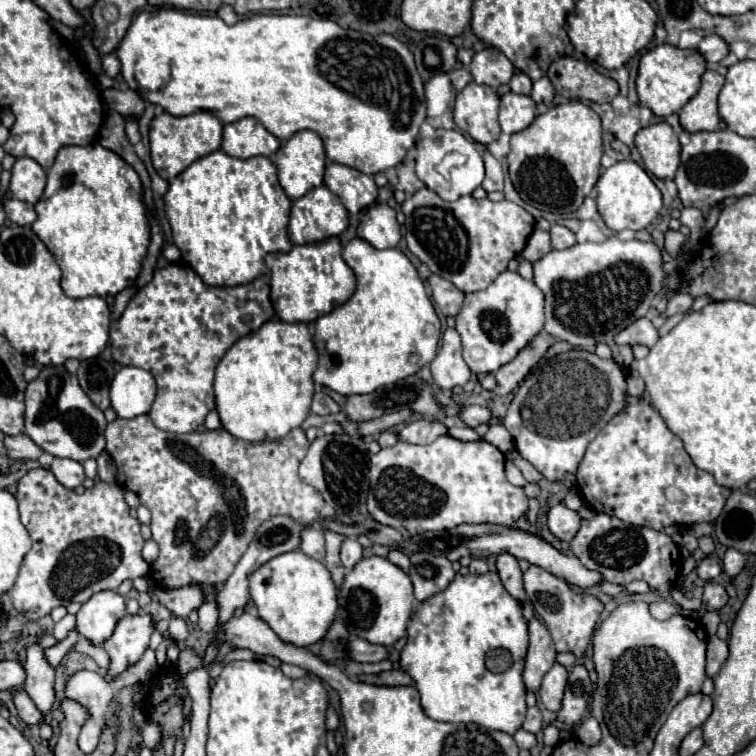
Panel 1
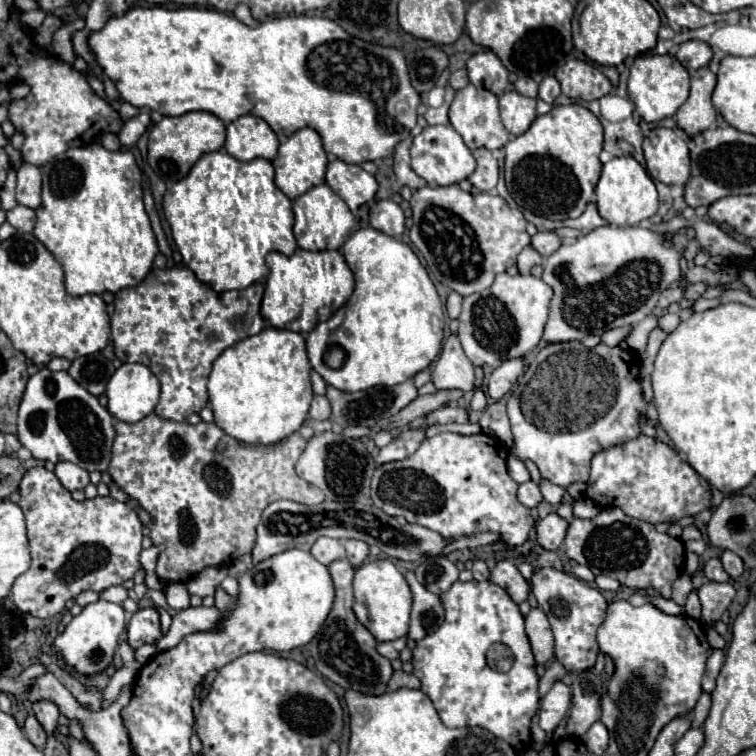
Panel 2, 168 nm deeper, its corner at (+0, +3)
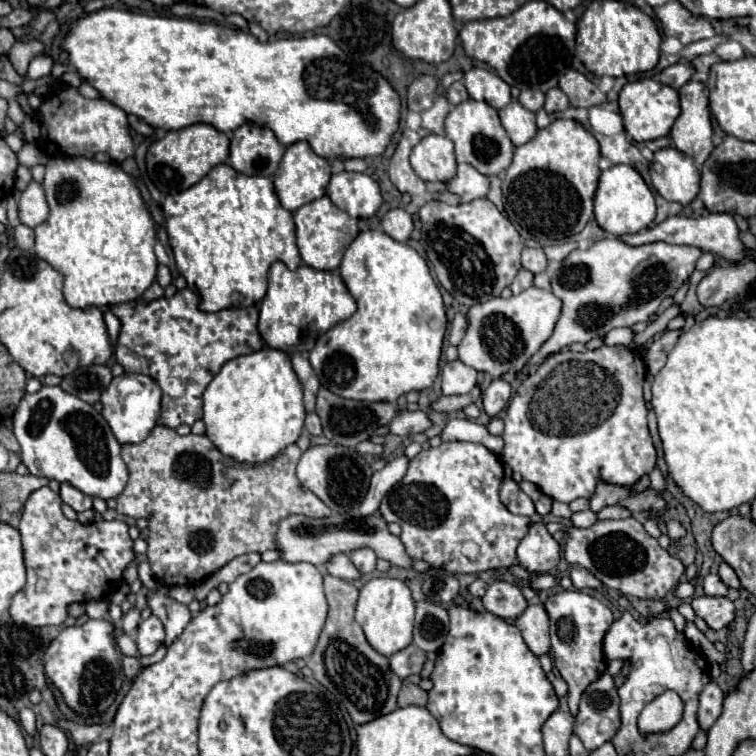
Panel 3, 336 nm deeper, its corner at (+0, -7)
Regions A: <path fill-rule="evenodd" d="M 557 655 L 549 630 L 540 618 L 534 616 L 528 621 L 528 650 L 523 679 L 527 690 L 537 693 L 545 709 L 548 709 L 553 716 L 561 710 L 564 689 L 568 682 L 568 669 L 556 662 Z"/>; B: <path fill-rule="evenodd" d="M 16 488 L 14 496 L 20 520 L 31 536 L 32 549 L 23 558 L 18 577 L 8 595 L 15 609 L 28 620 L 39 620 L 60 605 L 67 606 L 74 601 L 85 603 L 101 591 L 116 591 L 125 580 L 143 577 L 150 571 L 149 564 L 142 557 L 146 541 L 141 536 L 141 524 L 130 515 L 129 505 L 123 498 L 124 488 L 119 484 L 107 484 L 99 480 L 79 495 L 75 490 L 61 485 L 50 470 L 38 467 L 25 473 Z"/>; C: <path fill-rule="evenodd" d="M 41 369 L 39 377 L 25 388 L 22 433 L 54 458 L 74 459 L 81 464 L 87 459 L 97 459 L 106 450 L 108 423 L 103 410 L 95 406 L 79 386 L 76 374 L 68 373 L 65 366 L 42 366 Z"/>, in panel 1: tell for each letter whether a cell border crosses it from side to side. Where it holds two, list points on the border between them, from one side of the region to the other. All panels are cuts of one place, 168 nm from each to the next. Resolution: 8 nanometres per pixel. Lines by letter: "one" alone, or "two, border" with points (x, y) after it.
A: two, border (556, 662), (545, 673), (538, 692)
B: one
C: one

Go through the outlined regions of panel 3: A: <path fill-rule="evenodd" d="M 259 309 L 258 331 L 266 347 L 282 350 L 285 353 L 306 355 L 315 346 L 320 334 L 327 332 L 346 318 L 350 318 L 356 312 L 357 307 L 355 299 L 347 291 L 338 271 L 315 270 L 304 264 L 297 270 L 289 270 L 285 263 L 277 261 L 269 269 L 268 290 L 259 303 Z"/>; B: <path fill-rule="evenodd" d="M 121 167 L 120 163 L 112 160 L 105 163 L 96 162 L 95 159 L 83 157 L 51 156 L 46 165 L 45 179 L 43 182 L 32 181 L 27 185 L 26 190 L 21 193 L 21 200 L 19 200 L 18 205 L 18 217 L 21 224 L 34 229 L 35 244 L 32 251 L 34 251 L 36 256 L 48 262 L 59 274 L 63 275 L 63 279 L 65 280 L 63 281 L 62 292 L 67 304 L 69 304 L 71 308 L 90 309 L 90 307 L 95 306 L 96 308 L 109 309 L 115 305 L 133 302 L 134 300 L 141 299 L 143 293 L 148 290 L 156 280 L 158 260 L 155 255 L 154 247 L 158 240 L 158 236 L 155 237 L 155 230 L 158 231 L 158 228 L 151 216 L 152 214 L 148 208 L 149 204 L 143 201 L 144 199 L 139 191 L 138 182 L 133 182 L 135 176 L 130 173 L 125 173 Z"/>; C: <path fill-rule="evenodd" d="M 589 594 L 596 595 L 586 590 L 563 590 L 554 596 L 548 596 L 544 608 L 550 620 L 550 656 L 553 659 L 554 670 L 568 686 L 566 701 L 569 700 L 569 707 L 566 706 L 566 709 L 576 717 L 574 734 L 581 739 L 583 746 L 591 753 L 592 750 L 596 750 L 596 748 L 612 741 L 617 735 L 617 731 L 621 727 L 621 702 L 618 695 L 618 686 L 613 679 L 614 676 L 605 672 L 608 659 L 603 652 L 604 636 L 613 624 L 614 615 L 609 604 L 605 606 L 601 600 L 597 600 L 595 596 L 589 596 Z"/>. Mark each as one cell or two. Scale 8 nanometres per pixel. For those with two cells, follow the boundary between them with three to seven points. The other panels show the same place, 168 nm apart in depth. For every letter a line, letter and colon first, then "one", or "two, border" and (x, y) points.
A: one
B: two, border (42, 183), (49, 213), (34, 229)
C: two, border (605, 672), (580, 696), (576, 716)

